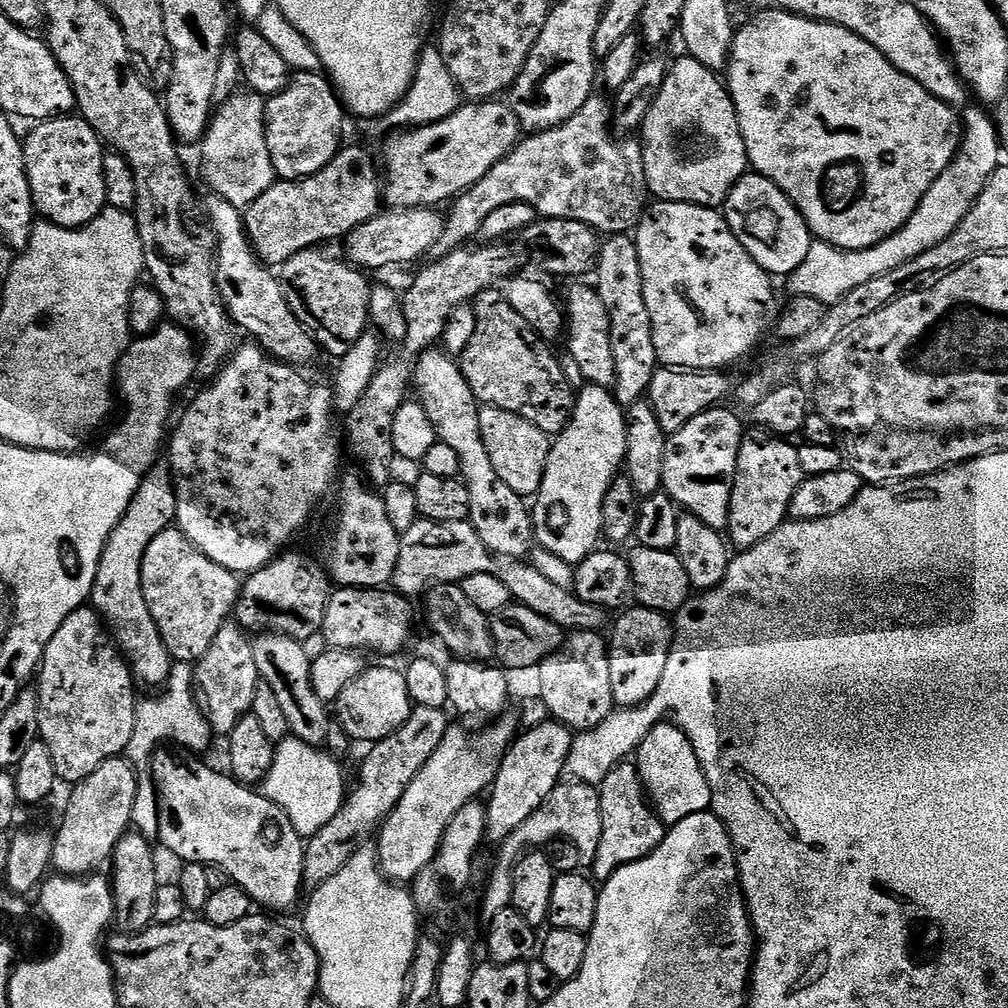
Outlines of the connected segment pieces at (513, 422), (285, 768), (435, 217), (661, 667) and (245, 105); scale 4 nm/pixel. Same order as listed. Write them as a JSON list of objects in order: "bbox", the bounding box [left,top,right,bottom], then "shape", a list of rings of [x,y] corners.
[{"bbox":[478,406,552,497],"shape":[[[491,406],[481,407],[478,422],[486,442],[486,454],[490,454],[490,462],[494,470],[498,470],[498,478],[502,478],[502,482],[506,482],[506,486],[510,486],[510,490],[519,496],[535,497],[542,486],[546,462],[552,449],[549,433],[518,414]]]},{"bbox":[262,738,345,838],"shape":[[[297,738],[279,741],[274,766],[262,785],[262,795],[284,809],[301,838],[318,834],[345,802],[344,772],[334,757],[320,751],[324,750]]]},{"bbox":[347,207,445,270],"shape":[[[435,207],[398,208],[381,211],[370,222],[348,233],[347,259],[362,270],[392,268],[395,264],[412,264],[419,256],[431,253],[442,238],[445,217]]]},{"bbox":[610,606,674,708],"shape":[[[639,606],[621,611],[610,635],[610,690],[620,708],[634,708],[658,690],[670,658],[674,624],[665,613]]]},{"bbox":[199,90,278,210],"shape":[[[237,90],[225,100],[228,101],[221,108],[219,105],[199,145],[200,168],[204,171],[205,182],[212,187],[215,195],[236,208],[247,210],[278,179],[268,153],[268,140],[264,137],[266,100],[251,90]]]}]

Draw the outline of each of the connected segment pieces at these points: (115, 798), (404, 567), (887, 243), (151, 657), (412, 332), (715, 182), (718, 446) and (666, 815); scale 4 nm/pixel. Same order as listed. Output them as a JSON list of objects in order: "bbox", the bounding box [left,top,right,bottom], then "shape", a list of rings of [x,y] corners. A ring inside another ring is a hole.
[{"bbox":[52,756,140,876],"shape":[[[115,756],[94,774],[71,789],[72,797],[68,800],[68,809],[64,812],[64,821],[60,824],[52,845],[52,868],[66,876],[87,876],[109,863],[118,842],[125,832],[133,827],[132,811],[136,808],[136,795],[140,784],[136,781],[137,769],[131,760]]]},{"bbox":[390,519,574,630],"shape":[[[417,519],[416,524],[401,535],[398,562],[390,584],[400,595],[416,598],[420,591],[419,596],[433,586],[455,584],[470,575],[487,572],[495,573],[495,576],[506,584],[515,603],[523,604],[525,608],[533,608],[538,614],[553,620],[561,630],[567,629],[568,619],[572,616],[572,604],[574,605],[569,590],[560,589],[544,578],[532,562],[525,562],[520,558],[497,559],[468,520],[438,522]]]},{"bbox":[786,104,1002,306],"shape":[[[972,104],[963,111],[962,116],[966,123],[962,128],[960,148],[950,166],[946,166],[946,170],[942,170],[942,174],[930,186],[930,190],[926,190],[922,202],[916,207],[916,213],[893,236],[866,250],[846,252],[824,240],[813,242],[810,254],[806,254],[802,266],[798,266],[798,270],[794,270],[792,275],[787,277],[786,284],[792,296],[818,298],[818,302],[825,306],[833,304],[846,294],[850,294],[850,290],[865,285],[870,279],[897,270],[903,263],[926,253],[926,250],[942,242],[942,238],[950,238],[952,231],[959,226],[962,218],[966,218],[966,214],[982,194],[989,178],[1002,164],[995,123],[987,123],[984,120],[987,116],[989,119],[989,111],[987,114],[984,109]]]},{"bbox":[90,462,176,689],"shape":[[[157,462],[144,475],[134,498],[126,503],[126,514],[109,534],[94,586],[90,589],[91,607],[95,608],[101,620],[110,629],[123,657],[132,669],[137,685],[159,689],[168,683],[174,663],[162,640],[162,634],[146,606],[142,594],[142,558],[146,546],[162,534],[162,530],[173,527],[176,522],[176,477],[171,463]]]},{"bbox":[402,218,602,358],"shape":[[[547,218],[537,219],[535,224],[529,224],[527,228],[524,229],[522,233],[522,239],[524,239],[524,248],[520,244],[516,244],[513,246],[509,252],[504,252],[501,256],[492,257],[488,252],[471,252],[471,247],[461,246],[455,248],[453,252],[446,253],[445,256],[441,256],[439,258],[433,259],[433,264],[428,265],[426,268],[422,269],[420,273],[417,274],[416,277],[412,280],[412,285],[408,288],[408,293],[403,293],[402,296],[402,307],[404,309],[404,335],[402,337],[402,343],[404,343],[404,352],[408,356],[412,356],[411,358],[418,358],[422,355],[423,352],[428,351],[429,348],[433,347],[443,337],[444,335],[444,327],[448,325],[448,319],[452,317],[454,314],[454,310],[458,310],[465,302],[475,301],[476,297],[480,295],[481,292],[484,291],[485,288],[491,288],[497,282],[504,282],[508,280],[509,277],[515,277],[520,267],[524,264],[524,256],[529,260],[530,263],[533,264],[536,268],[541,268],[544,272],[549,272],[552,276],[576,276],[572,278],[580,278],[583,272],[591,273],[593,269],[595,269],[599,259],[600,259],[600,251],[602,249],[602,236],[601,233],[596,229],[592,228],[588,224],[583,224],[582,222],[578,222],[577,220],[549,220]]]},{"bbox":[642,59,749,209],"shape":[[[683,59],[669,67],[666,82],[662,82],[662,90],[642,125],[648,190],[660,202],[700,204],[704,208],[719,209],[728,199],[729,190],[749,171],[746,142],[742,138],[736,107],[721,77],[702,66],[702,62]]]},{"bbox":[663,406,746,530],"shape":[[[717,406],[698,414],[682,430],[671,433],[665,446],[665,472],[663,491],[685,513],[697,516],[717,530],[727,529],[730,518],[732,487],[738,466],[740,443],[746,428],[728,406]]]},{"bbox":[634,722,712,826],"shape":[[[661,722],[646,734],[640,747],[634,753],[634,763],[644,783],[647,799],[656,810],[656,815],[671,826],[690,818],[690,814],[709,811],[712,807],[710,782],[698,762],[698,754],[690,738],[676,724]]]}]

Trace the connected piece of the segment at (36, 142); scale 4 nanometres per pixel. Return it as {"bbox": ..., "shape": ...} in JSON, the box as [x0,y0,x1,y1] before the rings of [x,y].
{"bbox":[23,114,108,228],"shape":[[[69,114],[37,123],[23,141],[26,174],[35,211],[60,228],[83,228],[108,204],[104,177],[105,145],[83,118]]]}

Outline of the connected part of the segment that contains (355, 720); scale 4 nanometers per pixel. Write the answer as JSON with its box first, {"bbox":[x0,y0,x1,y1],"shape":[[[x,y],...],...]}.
{"bbox":[334,667,414,742],"shape":[[[365,667],[364,672],[346,690],[342,690],[340,699],[335,701],[334,708],[340,715],[340,724],[348,736],[356,740],[375,742],[384,740],[394,734],[410,718],[414,701],[408,689],[408,678],[403,671],[396,668]]]}

